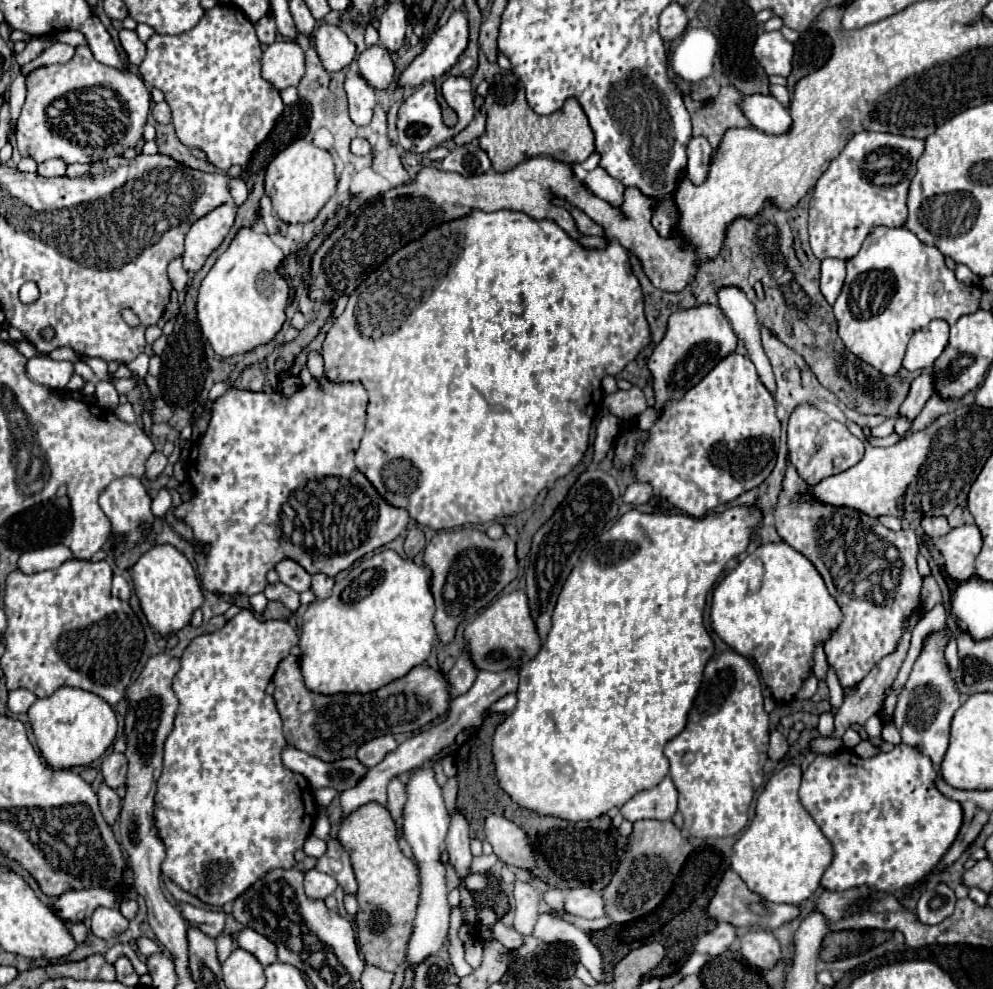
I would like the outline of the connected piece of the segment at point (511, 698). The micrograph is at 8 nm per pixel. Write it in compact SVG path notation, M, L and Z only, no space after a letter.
M507 694L501 700L497 700L495 704L491 704L489 710L491 712L511 712L515 708L515 704L517 704L517 696L515 694Z

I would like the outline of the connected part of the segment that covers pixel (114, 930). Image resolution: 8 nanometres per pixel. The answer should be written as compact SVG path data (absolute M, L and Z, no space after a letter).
M97 908L91 916L91 932L97 938L111 940L123 934L129 926L129 920L117 908Z

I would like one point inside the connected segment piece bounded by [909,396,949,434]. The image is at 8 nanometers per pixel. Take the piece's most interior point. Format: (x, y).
(935, 407)

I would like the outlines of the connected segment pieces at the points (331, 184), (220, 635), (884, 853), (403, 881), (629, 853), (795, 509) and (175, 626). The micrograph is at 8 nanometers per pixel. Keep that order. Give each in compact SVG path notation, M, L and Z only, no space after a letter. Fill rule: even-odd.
M299 138L271 160L265 172L265 194L271 198L277 216L289 224L313 220L325 202L335 194L337 176L333 156L317 148L313 142Z
M241 610L221 630L217 630L213 634L197 636L185 648L185 652L181 656L181 668L173 678L173 690L179 700L179 710L175 716L175 726L165 740L165 766L163 766L163 774L157 782L157 794L155 794L155 826L159 830L159 836L165 842L165 850L167 850L167 856L163 860L161 870L177 886L181 886L183 890L197 896L201 902L205 902L209 906L219 908L219 906L233 902L235 896L241 896L247 888L251 888L251 884L255 884L255 880L259 880L259 876L265 876L267 872L271 872L275 868L293 868L295 866L295 858L293 858L295 852L299 848L303 848L305 840L311 836L311 830L313 830L313 824L317 818L317 802L315 802L315 796L313 796L309 782L303 776L299 776L297 772L291 772L289 768L285 768L285 764L281 760L281 752L283 752L283 748L287 748L287 740L283 736L283 720L279 716L275 698L265 692L267 684L271 682L271 678L275 674L275 668L279 666L283 656L289 654L289 650L293 646L297 646L297 642L299 642L297 630L287 620L259 622L251 610ZM305 796L309 796L311 802L307 802Z
M899 744L891 752L867 760L859 758L849 748L843 748L833 756L815 756L803 772L799 798L835 850L835 858L825 870L821 886L825 890L847 890L867 884L875 890L895 892L905 890L931 874L951 848L963 822L963 808L959 808L955 800L947 800L935 786L935 780L937 770L931 760L907 744Z
M369 802L345 816L337 838L351 854L353 872L359 884L359 912L355 916L359 950L367 964L395 972L405 960L407 942L411 936L419 900L419 870L415 862L401 852L397 844L397 826L387 808L381 804Z
M639 820L633 824L633 834L629 838L629 846L619 862L619 868L611 880L611 884L603 890L607 916L613 922L623 924L637 920L649 914L655 906L663 902L667 892L671 890L675 878L681 872L683 862L693 850L691 842L681 834L681 830L671 820Z
M787 464L787 474L783 480L783 492L779 496L777 508L775 508L775 528L779 536L799 550L803 556L807 556L819 574L823 576L831 596L837 600L843 622L837 628L837 632L825 642L825 656L829 666L835 670L839 682L843 688L857 686L867 672L887 654L895 652L899 646L899 640L905 632L905 622L915 616L923 614L925 604L921 598L923 588L923 576L917 570L917 556L919 556L919 540L913 530L899 530L891 532L883 524L879 524L877 518L871 518L867 514L861 514L851 508L835 508L827 504L815 502L807 494L807 484L799 478L795 466Z
M171 544L153 546L149 552L145 552L137 560L137 564L129 570L129 574L133 578L135 592L147 622L161 636L169 636L185 628L191 622L193 612L203 604L203 592L201 592L195 568L187 560L187 556Z

